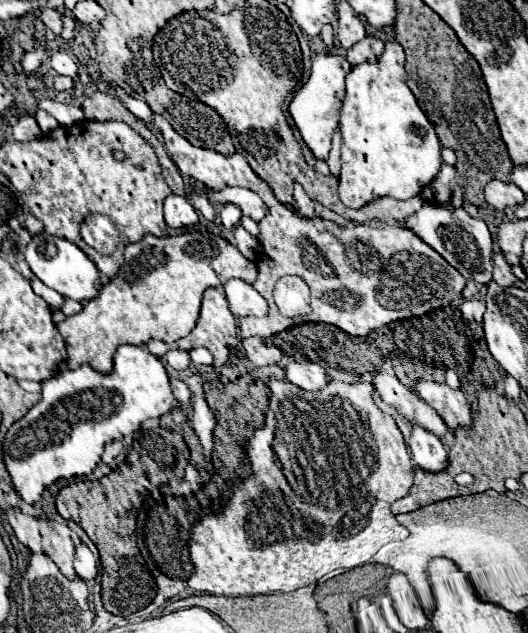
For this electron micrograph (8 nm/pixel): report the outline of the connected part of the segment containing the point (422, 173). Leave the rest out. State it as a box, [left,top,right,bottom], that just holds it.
[339,42,441,208]

